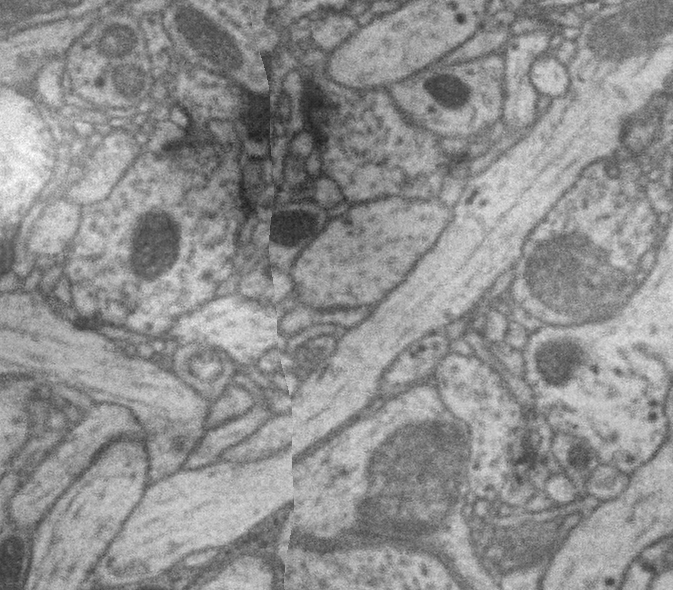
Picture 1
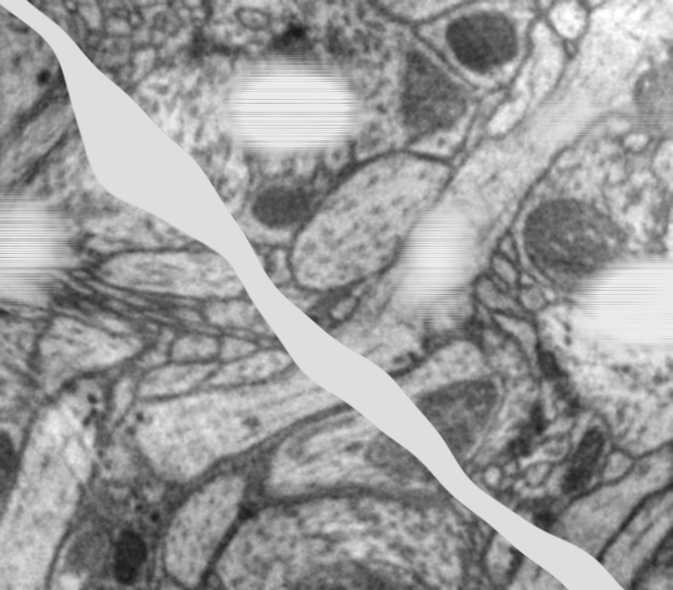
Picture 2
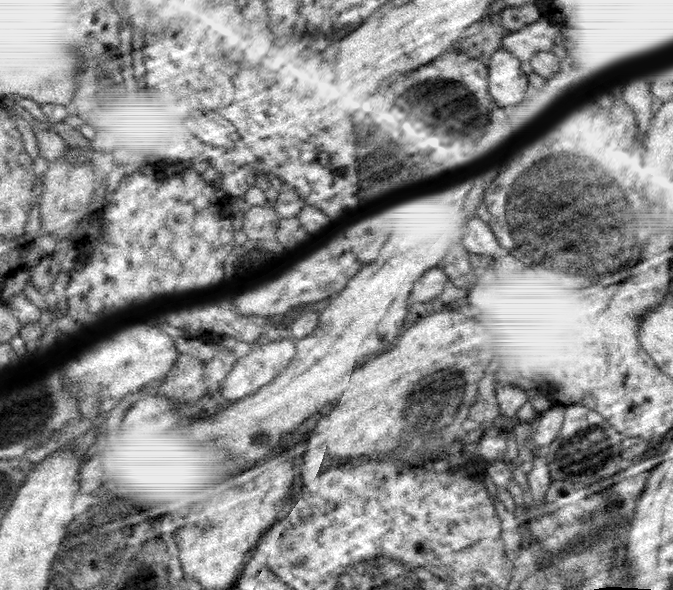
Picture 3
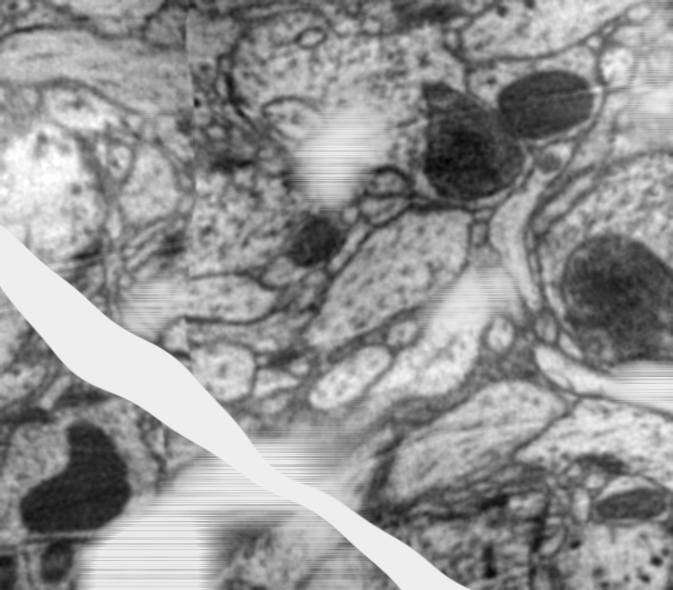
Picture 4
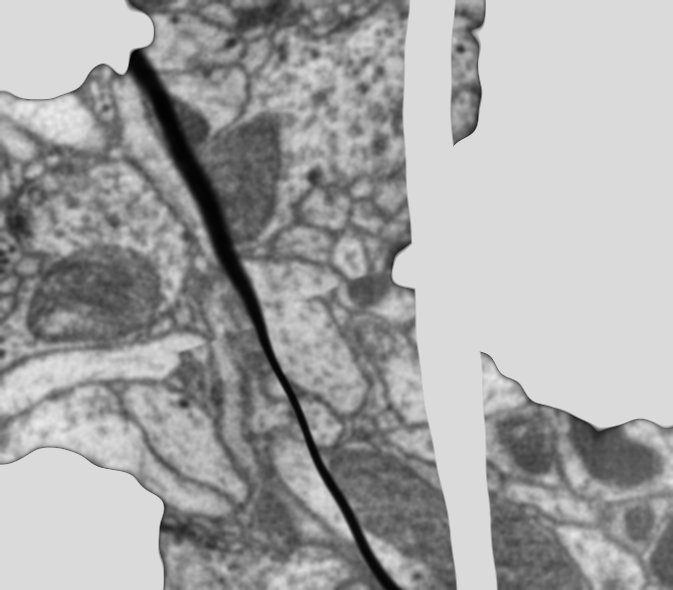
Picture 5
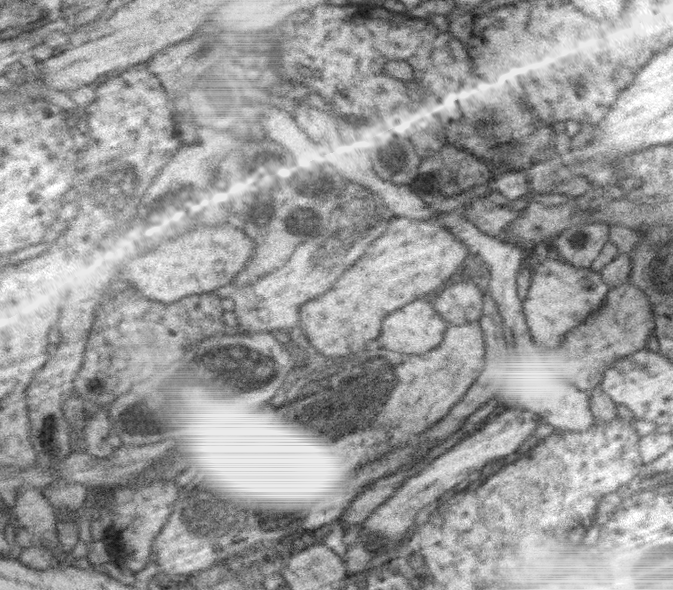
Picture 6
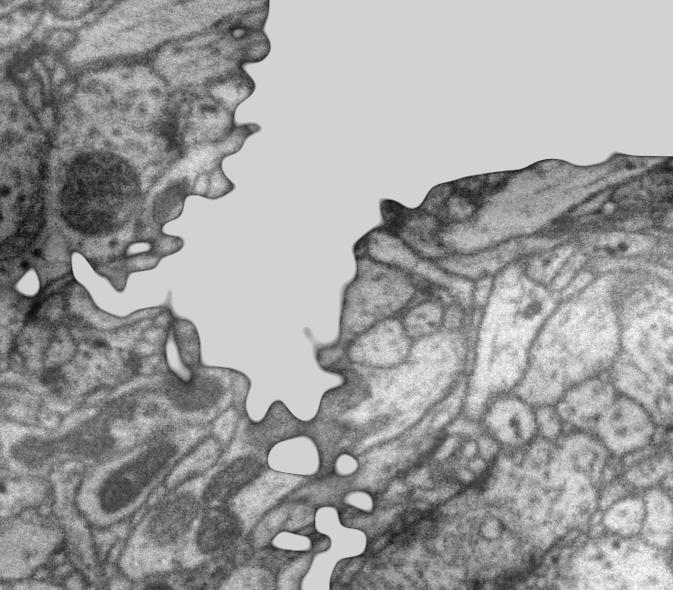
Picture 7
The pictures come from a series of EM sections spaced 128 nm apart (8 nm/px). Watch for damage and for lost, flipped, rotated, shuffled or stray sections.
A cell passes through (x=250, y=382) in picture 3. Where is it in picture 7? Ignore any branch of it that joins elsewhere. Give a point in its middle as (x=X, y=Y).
(x=388, y=345)

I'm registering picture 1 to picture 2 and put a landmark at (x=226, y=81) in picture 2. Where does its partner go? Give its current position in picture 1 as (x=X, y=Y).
(x=206, y=185)

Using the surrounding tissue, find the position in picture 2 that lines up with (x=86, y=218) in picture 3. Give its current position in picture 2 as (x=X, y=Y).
(x=68, y=142)

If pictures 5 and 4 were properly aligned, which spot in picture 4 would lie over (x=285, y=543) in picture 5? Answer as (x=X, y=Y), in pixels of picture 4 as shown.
(x=392, y=513)

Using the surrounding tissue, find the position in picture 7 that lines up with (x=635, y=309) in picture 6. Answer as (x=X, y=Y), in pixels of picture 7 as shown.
(x=585, y=333)

